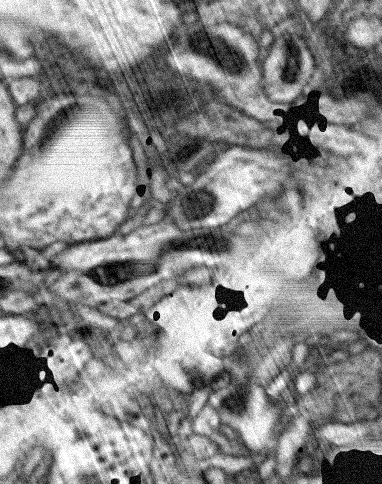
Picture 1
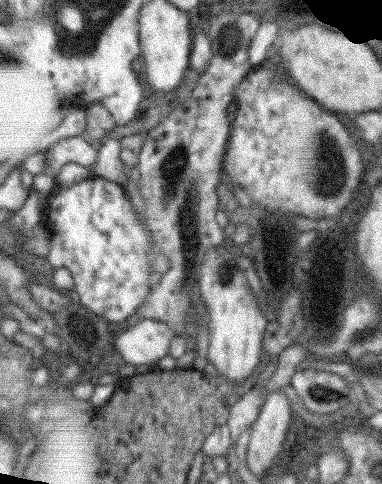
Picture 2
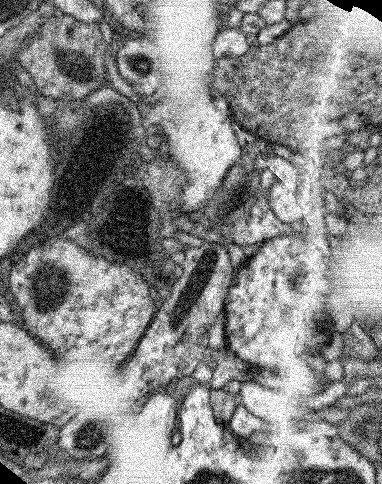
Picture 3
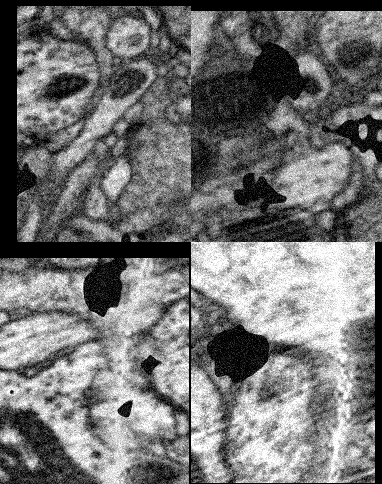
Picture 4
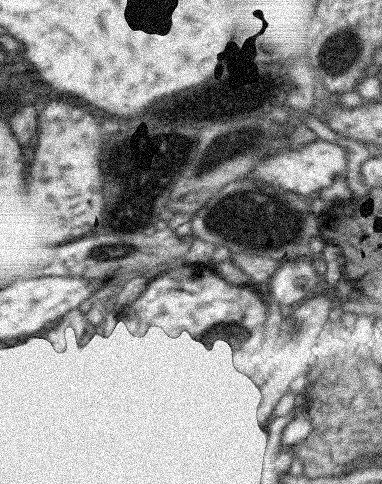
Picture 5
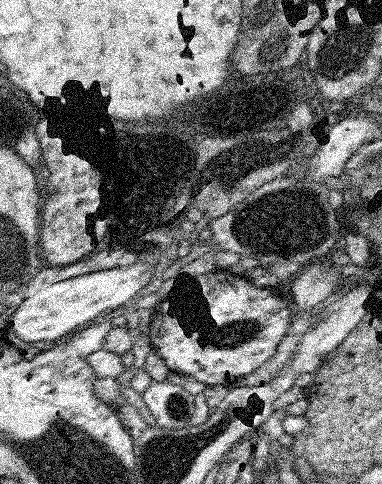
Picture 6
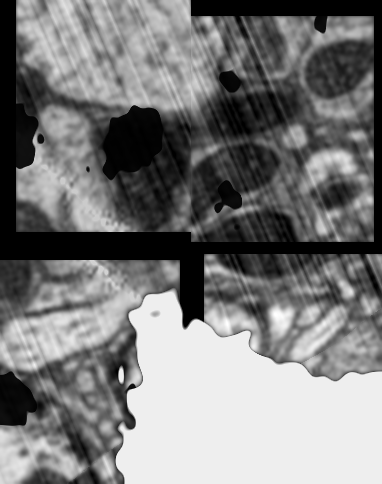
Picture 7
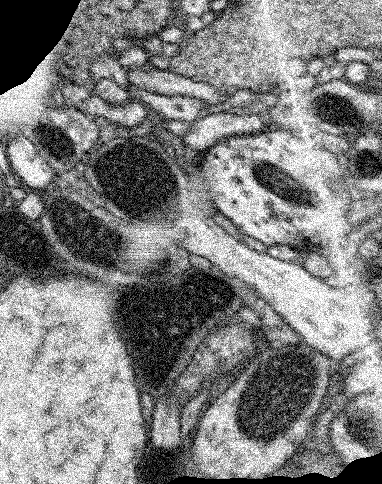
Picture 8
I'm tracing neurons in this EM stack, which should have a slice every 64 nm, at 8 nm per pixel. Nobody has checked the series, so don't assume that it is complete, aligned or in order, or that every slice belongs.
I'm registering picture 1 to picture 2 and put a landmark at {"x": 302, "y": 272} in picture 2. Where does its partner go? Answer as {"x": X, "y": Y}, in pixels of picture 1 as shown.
{"x": 175, "y": 127}

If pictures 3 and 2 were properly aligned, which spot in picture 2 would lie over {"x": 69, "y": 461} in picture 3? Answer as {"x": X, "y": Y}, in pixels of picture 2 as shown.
{"x": 238, "y": 2}

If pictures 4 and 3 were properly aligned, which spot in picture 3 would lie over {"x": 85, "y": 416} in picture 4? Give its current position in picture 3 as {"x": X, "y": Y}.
{"x": 234, "y": 441}

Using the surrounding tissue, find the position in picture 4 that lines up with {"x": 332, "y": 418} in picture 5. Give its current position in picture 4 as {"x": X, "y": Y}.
{"x": 149, "y": 173}

